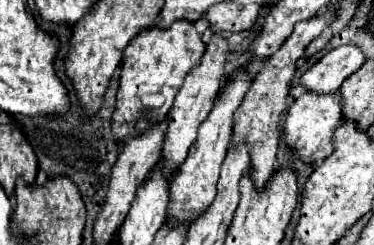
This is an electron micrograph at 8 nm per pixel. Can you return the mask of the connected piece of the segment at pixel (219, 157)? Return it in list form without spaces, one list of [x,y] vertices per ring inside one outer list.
[[[236,69],[230,75],[230,79],[224,83],[224,89],[216,97],[216,103],[214,103],[210,115],[198,129],[198,139],[190,147],[186,161],[176,171],[176,177],[172,177],[172,183],[168,189],[170,201],[168,201],[166,223],[168,223],[168,219],[188,219],[192,223],[194,215],[202,215],[212,205],[212,199],[216,197],[216,183],[218,183],[220,167],[222,167],[222,161],[226,157],[228,143],[232,137],[232,115],[240,107],[248,87],[250,87],[250,77],[246,71],[240,71],[240,69]]]

